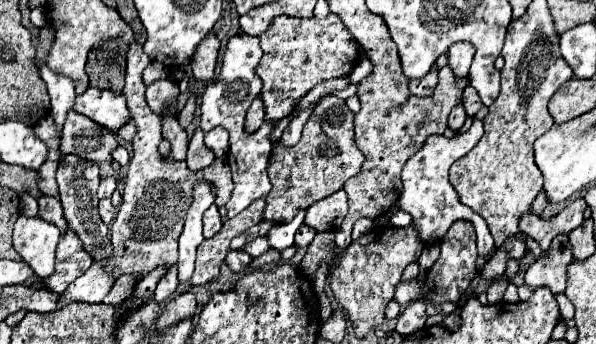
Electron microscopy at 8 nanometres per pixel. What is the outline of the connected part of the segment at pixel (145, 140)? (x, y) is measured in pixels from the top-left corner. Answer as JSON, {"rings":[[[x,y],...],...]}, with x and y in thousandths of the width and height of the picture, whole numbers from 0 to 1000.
{"rings":[[[223,122],[213,157],[213,215],[210,215],[206,279],[213,285],[213,314],[216,314],[220,349],[230,366],[230,384],[223,401],[223,459],[220,459],[213,523],[210,523],[206,593],[186,657],[186,703],[190,703],[190,744],[183,762],[186,773],[153,773],[139,802],[133,802],[106,849],[106,890],[122,872],[153,878],[153,884],[173,878],[186,843],[186,797],[193,808],[203,797],[220,797],[233,814],[267,773],[290,773],[297,762],[297,692],[307,669],[307,640],[324,581],[324,547],[331,529],[341,523],[341,500],[317,494],[310,465],[304,471],[273,465],[273,453],[263,436],[270,413],[270,343],[260,326],[253,326],[253,314],[247,308],[243,244],[237,227],[250,180],[253,174],[240,151],[237,128]]]}

